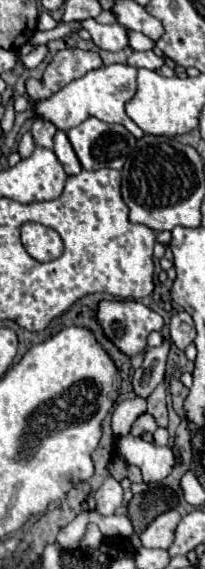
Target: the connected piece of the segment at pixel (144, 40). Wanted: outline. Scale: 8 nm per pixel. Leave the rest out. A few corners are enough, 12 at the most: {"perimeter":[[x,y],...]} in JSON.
{"perimeter":[[127,30],[129,46],[133,50],[151,50],[151,38]]}

